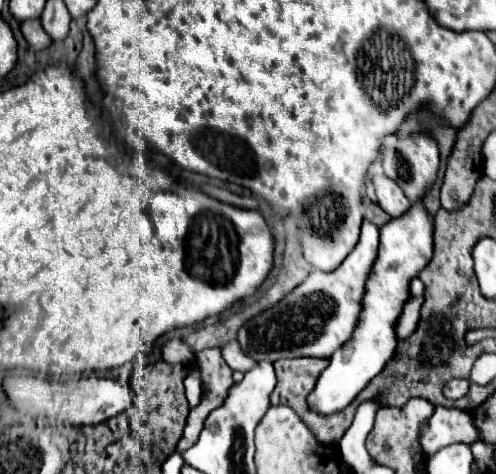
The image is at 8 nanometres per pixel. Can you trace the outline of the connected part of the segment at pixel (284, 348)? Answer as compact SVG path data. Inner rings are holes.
M364 220L360 242L352 254L332 272L314 270L300 286L288 292L278 304L256 314L238 330L238 342L244 354L254 360L276 362L282 358L314 356L330 358L356 328L358 312L362 310L364 280L368 278L378 256L378 228Z

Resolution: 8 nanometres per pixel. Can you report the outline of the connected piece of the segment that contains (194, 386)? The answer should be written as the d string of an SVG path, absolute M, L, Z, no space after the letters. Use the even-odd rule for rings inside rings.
M194 368L184 379L185 394L190 408L194 408L200 403L202 393L202 380L200 370Z

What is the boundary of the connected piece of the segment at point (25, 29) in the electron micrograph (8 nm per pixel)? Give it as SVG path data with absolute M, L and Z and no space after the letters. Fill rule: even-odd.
M40 20L22 22L20 30L22 30L22 36L24 36L24 40L28 42L28 48L30 48L30 50L38 52L38 50L44 50L44 48L50 46L50 38L48 38L48 34L42 30Z

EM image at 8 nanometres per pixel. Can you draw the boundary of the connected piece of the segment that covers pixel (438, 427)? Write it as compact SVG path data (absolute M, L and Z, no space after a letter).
M436 406L430 422L420 434L420 444L426 456L432 456L440 448L450 446L454 442L470 446L476 440L480 440L480 434L478 430L474 430L474 416L458 408L442 406Z

